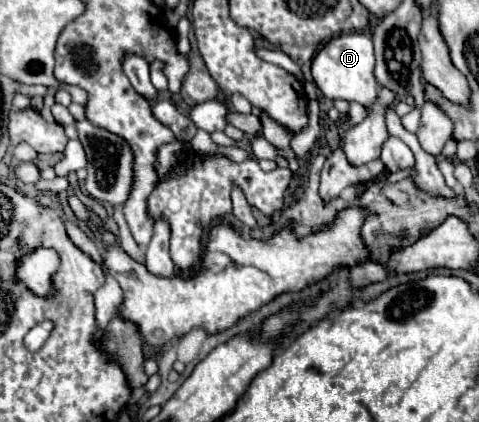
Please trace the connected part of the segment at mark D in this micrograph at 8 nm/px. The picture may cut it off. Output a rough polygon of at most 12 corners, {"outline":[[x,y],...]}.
{"outline":[[371,38],[327,42],[311,64],[329,100],[369,108],[379,88]]}

